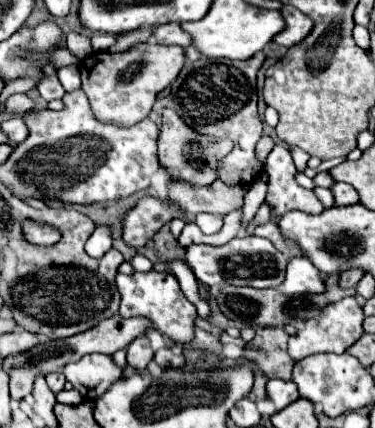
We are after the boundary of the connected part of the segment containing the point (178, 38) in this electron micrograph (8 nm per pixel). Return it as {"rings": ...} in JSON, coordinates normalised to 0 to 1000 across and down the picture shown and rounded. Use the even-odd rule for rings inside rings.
{"rings":[[[440,54],[440,58],[424,58],[424,63],[408,63],[413,72],[413,96],[419,100],[435,100],[435,105],[483,105],[483,110],[499,110],[509,105],[509,86],[483,72],[477,54]]]}

